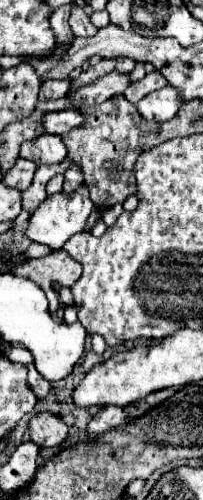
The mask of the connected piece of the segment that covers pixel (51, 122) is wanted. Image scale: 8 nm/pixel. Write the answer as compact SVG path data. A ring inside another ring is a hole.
M58 110L58 112L46 112L40 118L42 128L48 134L64 134L72 130L72 126L78 126L82 122L78 110Z

